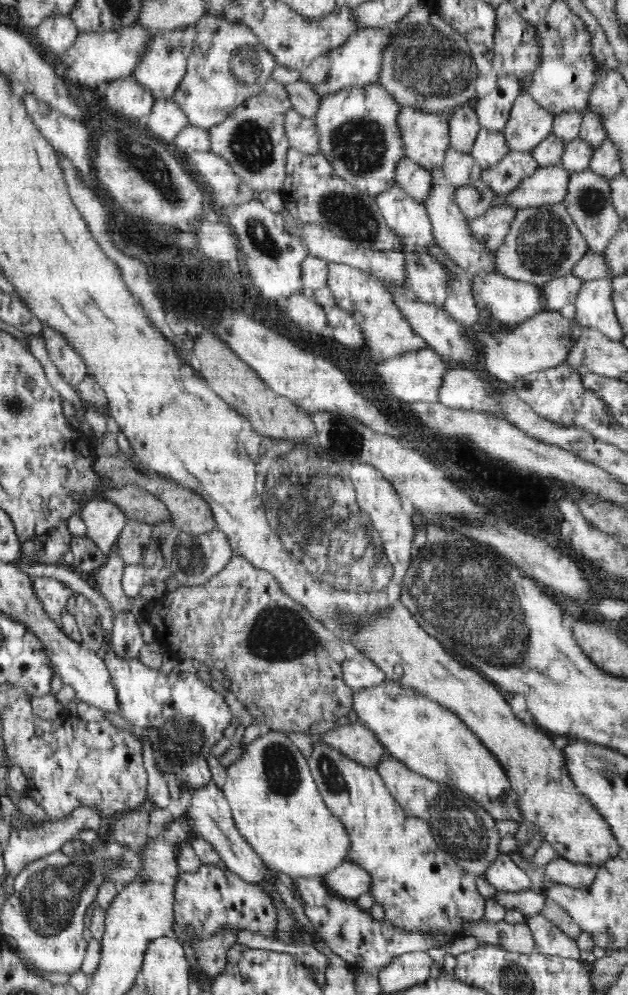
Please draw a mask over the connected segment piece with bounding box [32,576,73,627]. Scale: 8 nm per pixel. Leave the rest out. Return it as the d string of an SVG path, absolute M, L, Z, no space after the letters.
M45 576L34 578L32 587L36 591L36 597L40 599L42 609L61 627L61 614L66 601L73 594L72 589L60 580Z

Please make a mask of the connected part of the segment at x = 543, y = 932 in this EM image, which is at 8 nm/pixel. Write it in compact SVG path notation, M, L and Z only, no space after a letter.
M541 912L534 916L515 916L515 919L526 923L534 936L538 953L552 957L561 957L580 961L580 948L575 939L570 938L563 930L552 924Z

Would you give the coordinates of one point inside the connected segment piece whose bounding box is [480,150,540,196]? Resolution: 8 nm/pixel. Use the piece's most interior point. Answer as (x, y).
(502, 178)

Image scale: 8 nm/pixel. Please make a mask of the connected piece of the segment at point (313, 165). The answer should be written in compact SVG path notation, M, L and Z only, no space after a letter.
M289 148L285 168L288 174L280 194L285 210L295 221L322 225L364 249L405 252L399 236L384 221L376 200L336 175L322 153L304 153Z

